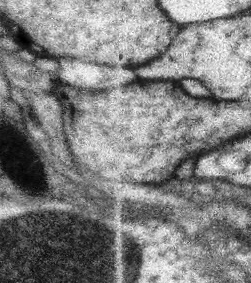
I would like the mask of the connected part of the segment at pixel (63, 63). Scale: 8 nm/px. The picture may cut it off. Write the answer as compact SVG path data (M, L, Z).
M62 57L58 59L60 69L57 79L60 83L66 83L70 87L78 89L108 89L114 85L128 85L134 83L138 77L128 67L108 67L108 65L96 65L96 63L82 63L78 59Z

